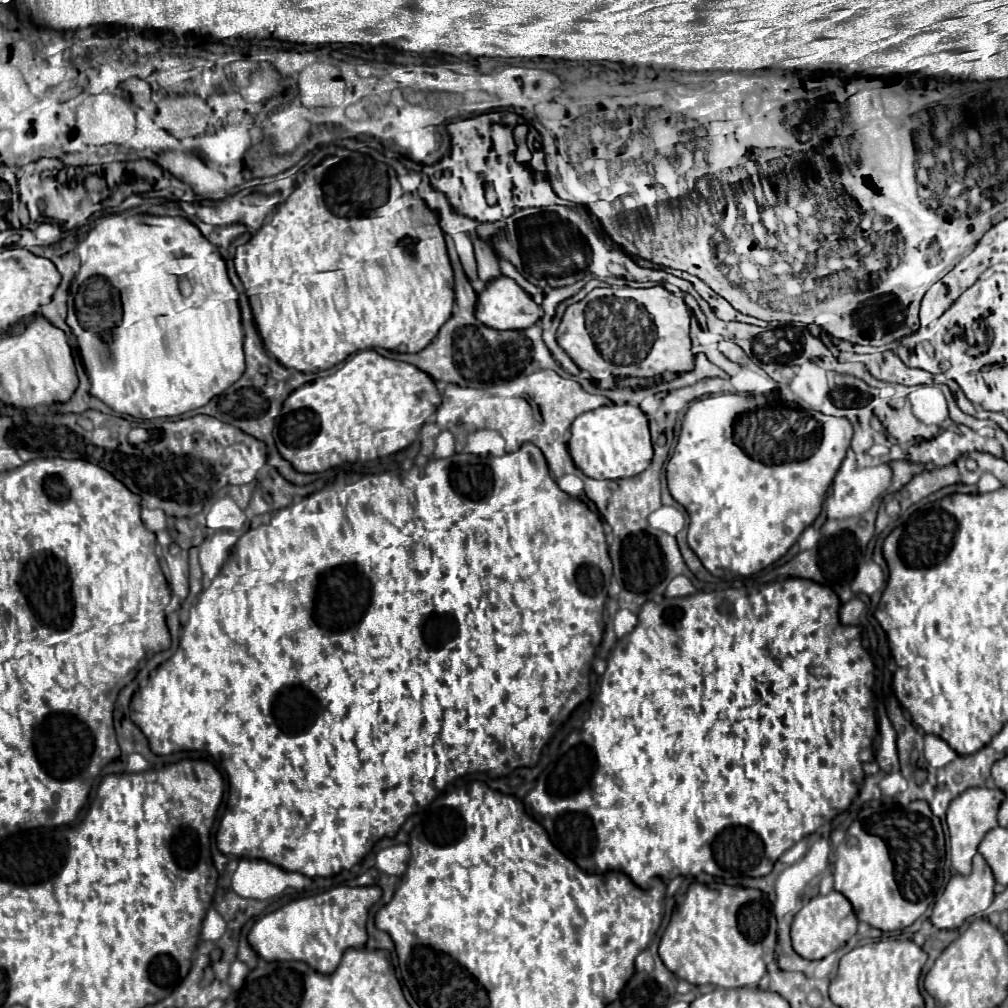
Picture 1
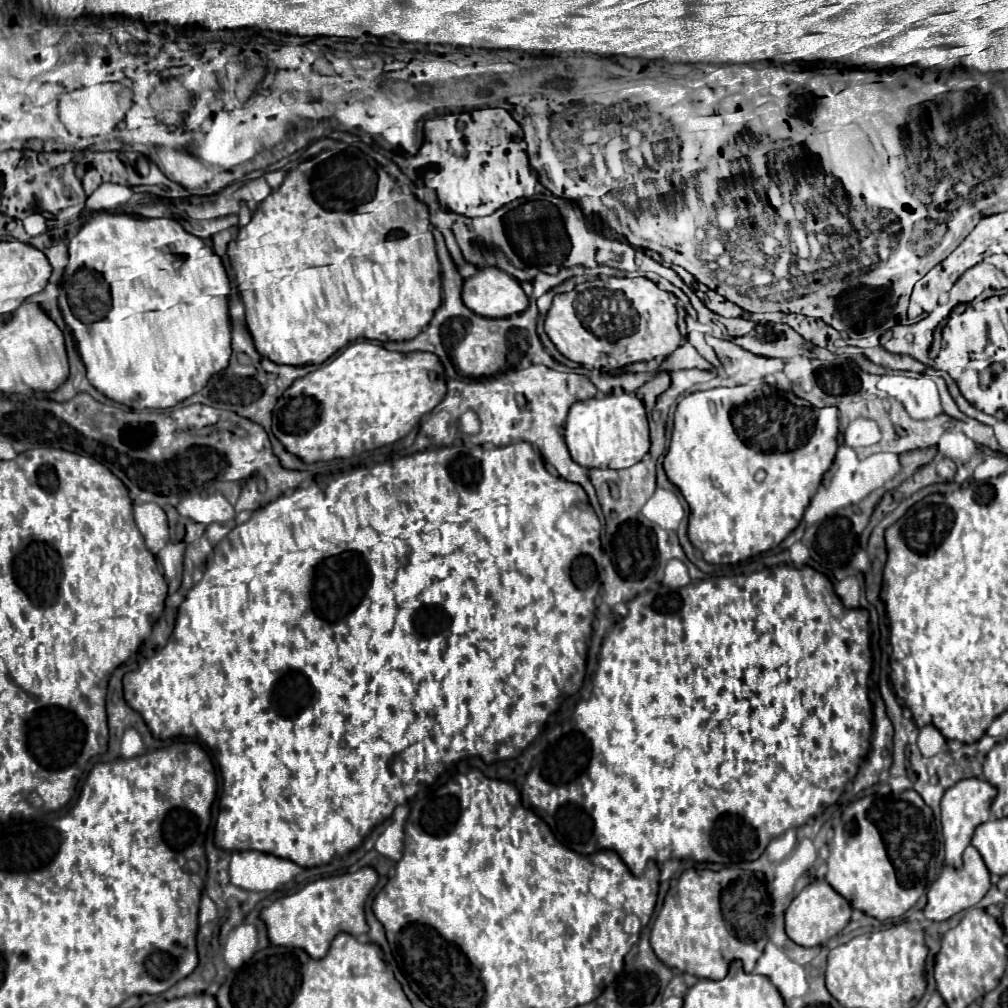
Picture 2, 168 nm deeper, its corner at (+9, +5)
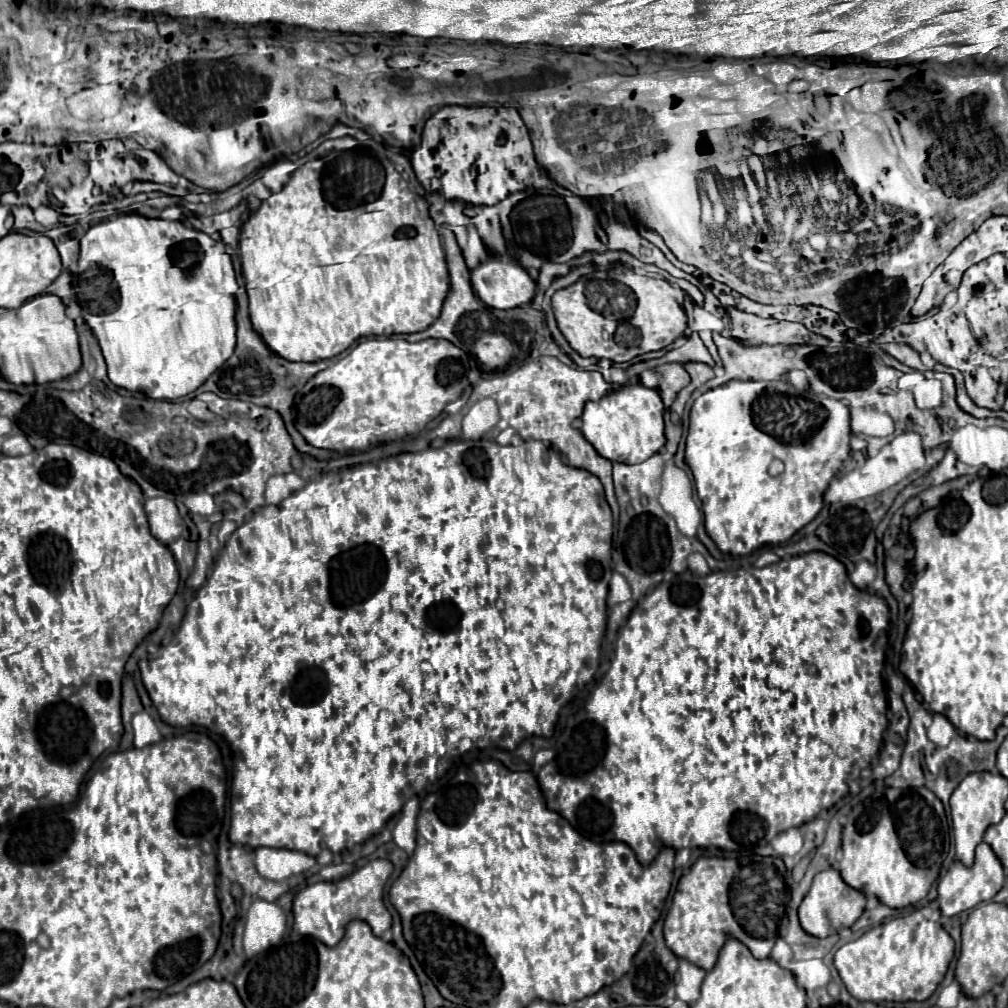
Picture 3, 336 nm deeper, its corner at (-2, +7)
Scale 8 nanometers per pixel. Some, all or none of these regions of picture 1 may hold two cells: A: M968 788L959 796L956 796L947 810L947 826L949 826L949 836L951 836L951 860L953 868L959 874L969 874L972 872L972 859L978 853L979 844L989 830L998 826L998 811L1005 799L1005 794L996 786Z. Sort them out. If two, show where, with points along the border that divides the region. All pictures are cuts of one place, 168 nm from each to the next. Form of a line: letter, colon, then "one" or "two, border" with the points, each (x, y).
A: one

